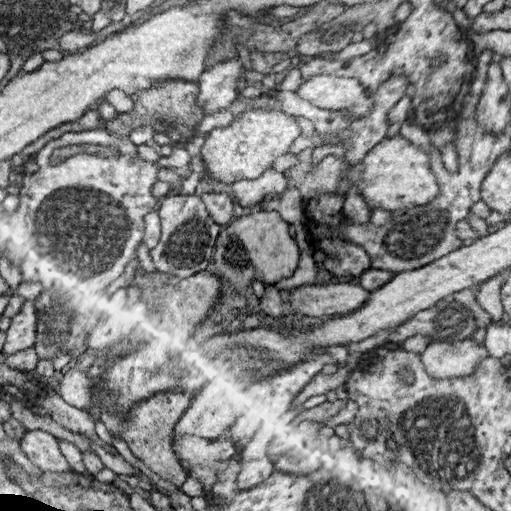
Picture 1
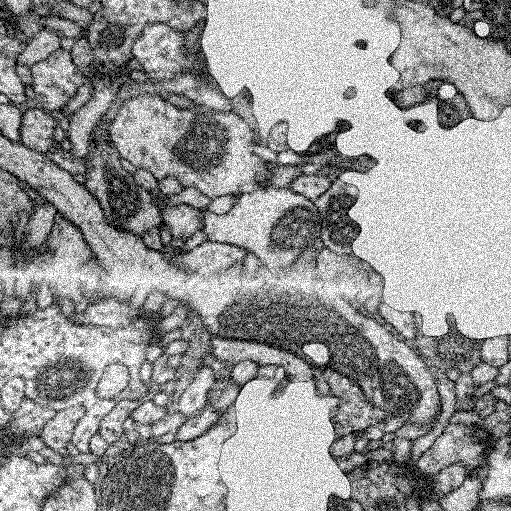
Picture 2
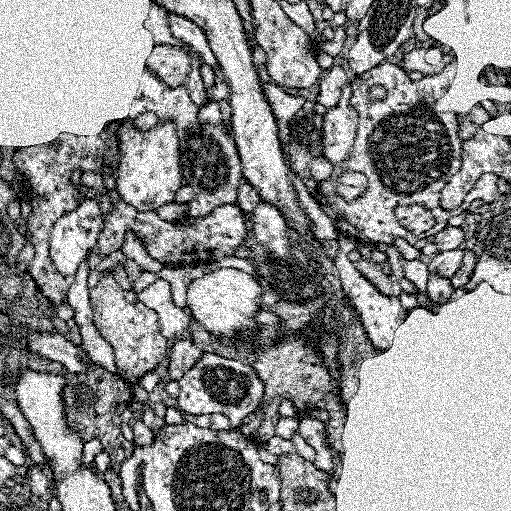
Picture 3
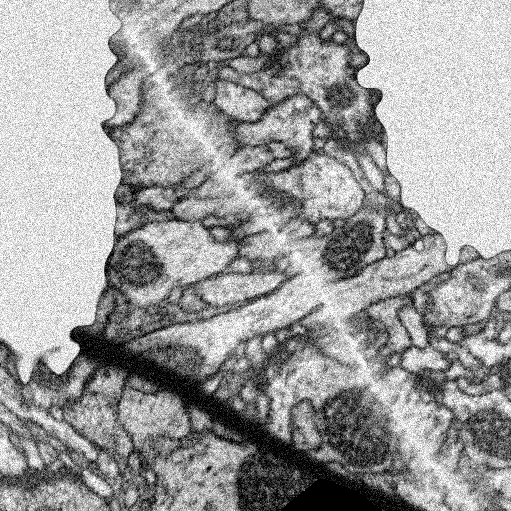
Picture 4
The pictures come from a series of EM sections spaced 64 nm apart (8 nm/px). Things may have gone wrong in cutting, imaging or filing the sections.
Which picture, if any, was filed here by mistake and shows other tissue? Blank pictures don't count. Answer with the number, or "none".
none

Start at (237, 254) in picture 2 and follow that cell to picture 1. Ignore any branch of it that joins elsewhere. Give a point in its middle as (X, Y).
(337, 300)

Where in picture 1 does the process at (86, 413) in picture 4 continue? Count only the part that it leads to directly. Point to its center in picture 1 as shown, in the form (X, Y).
(147, 434)

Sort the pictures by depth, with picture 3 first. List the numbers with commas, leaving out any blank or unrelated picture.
3, 1, 4, 2

